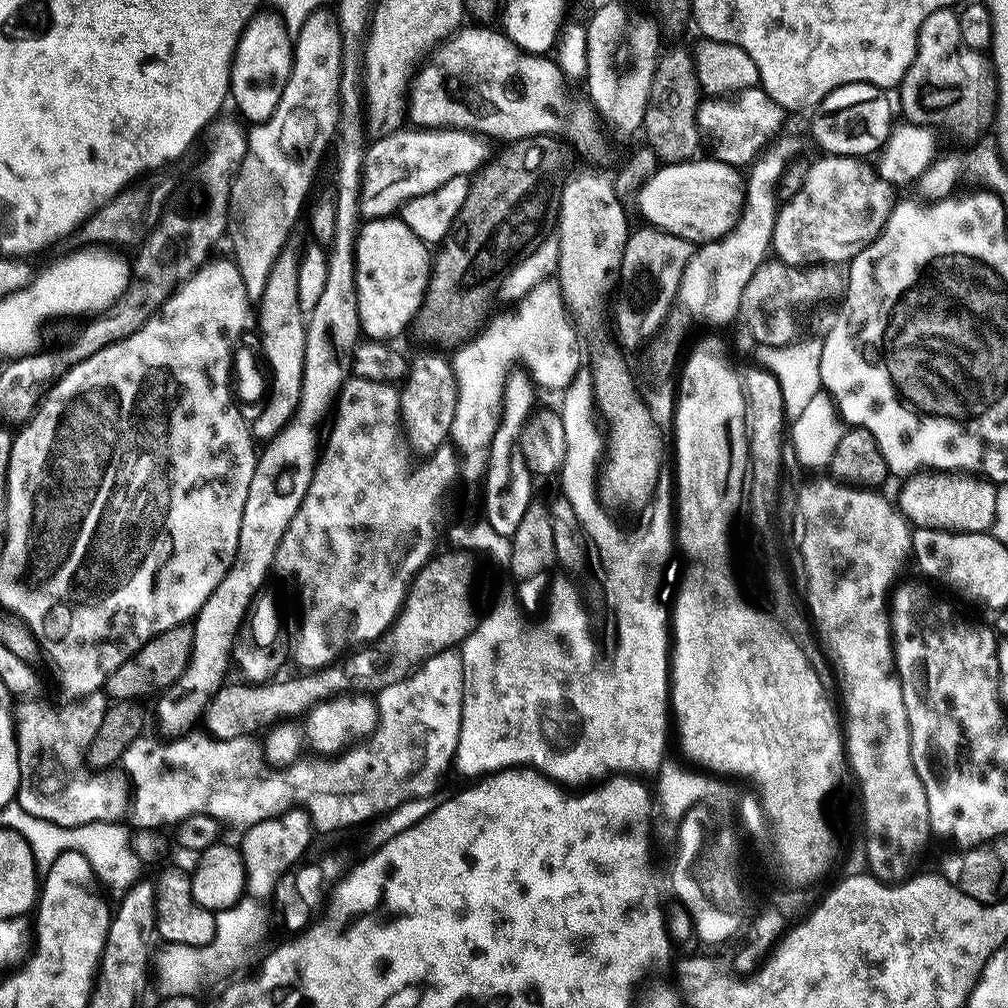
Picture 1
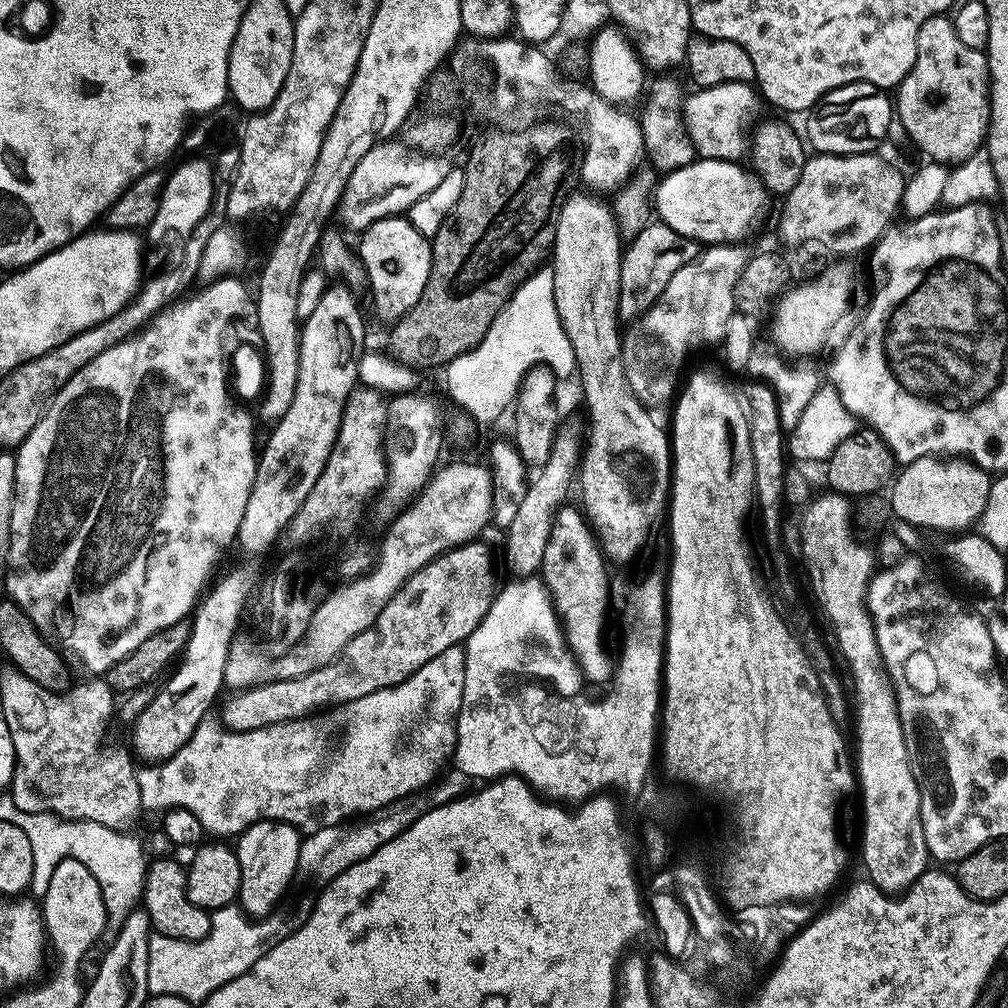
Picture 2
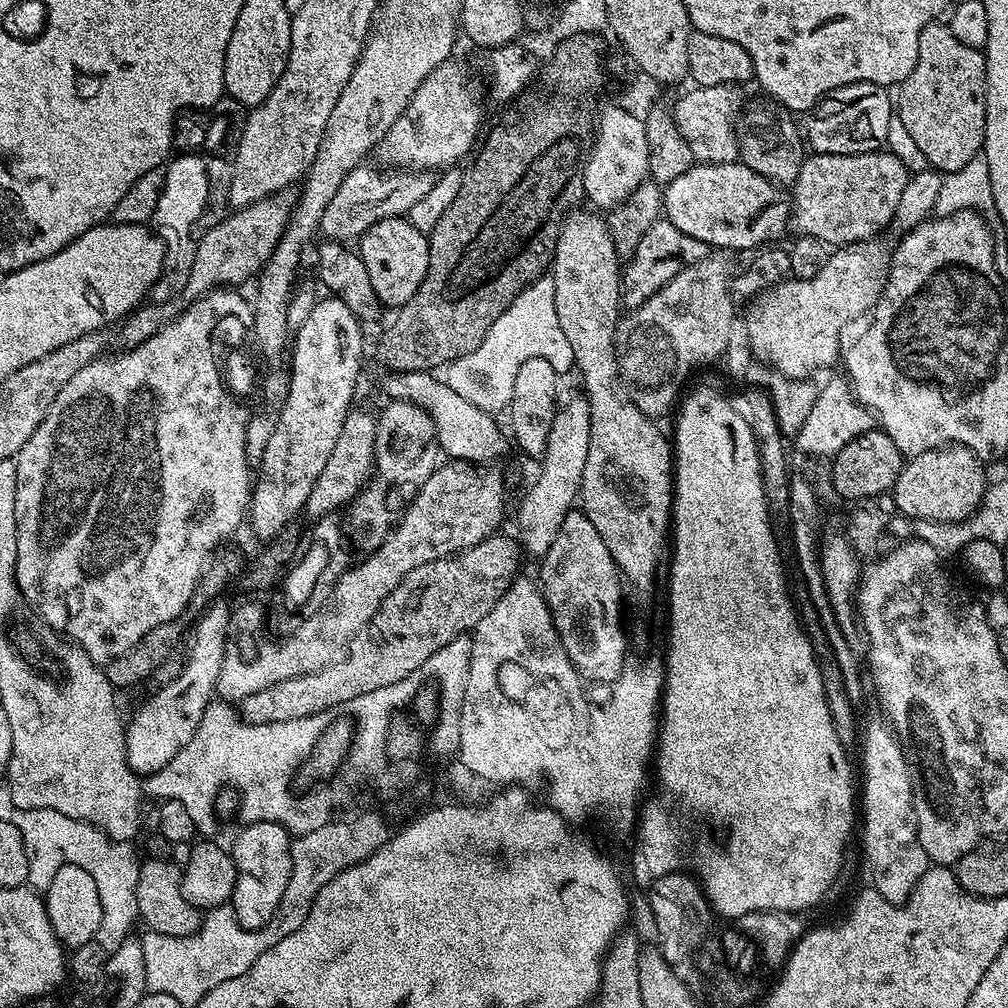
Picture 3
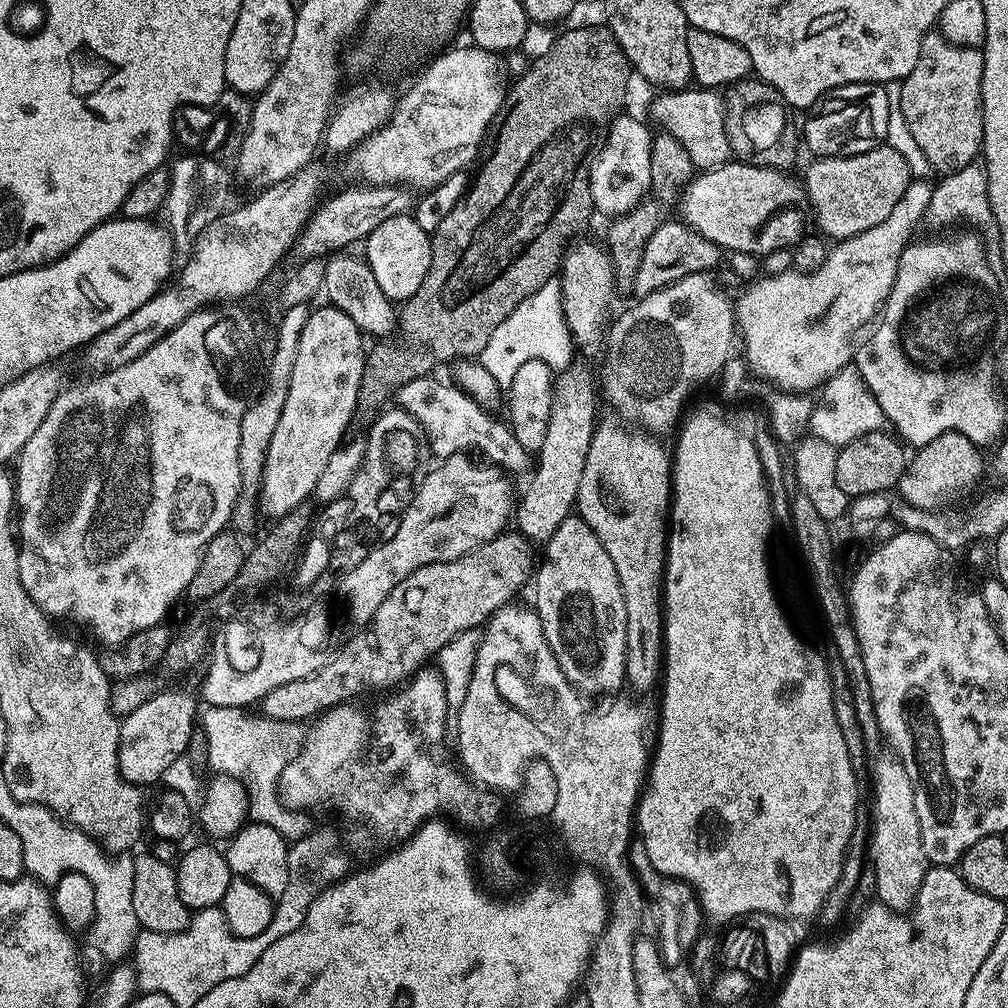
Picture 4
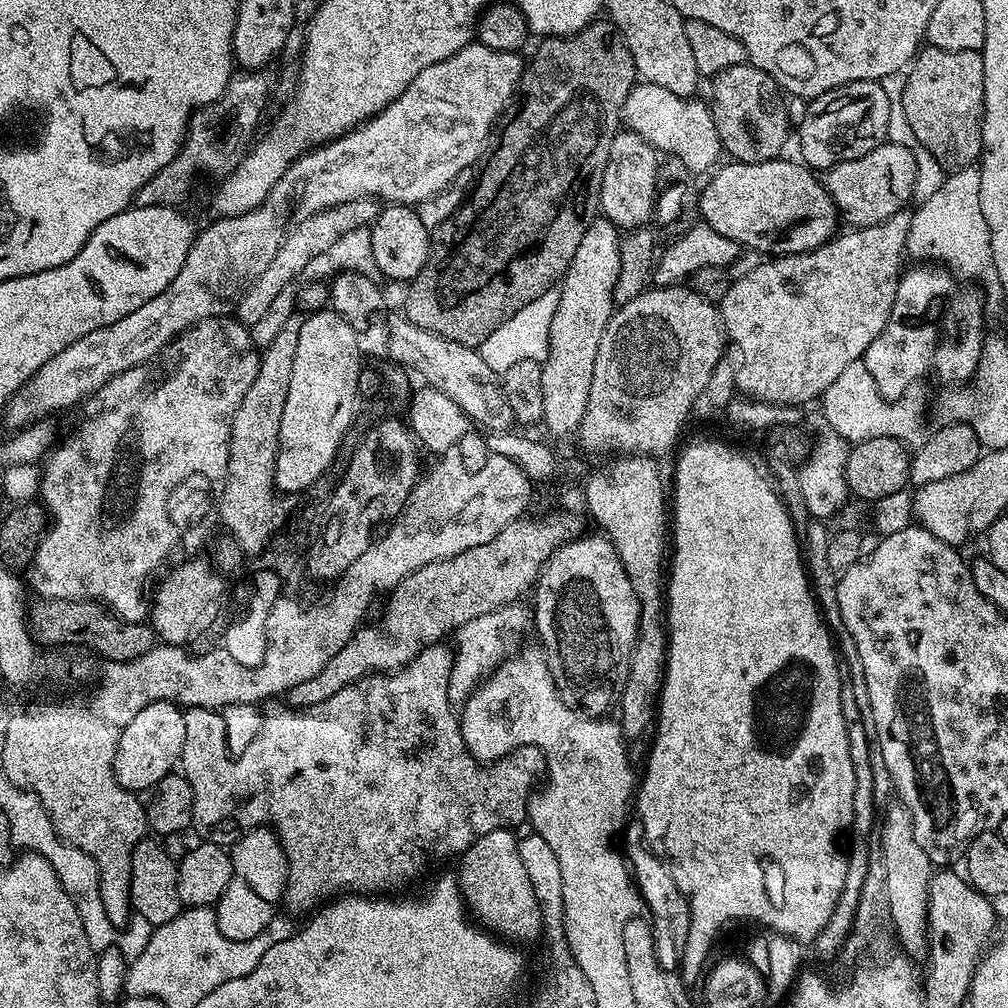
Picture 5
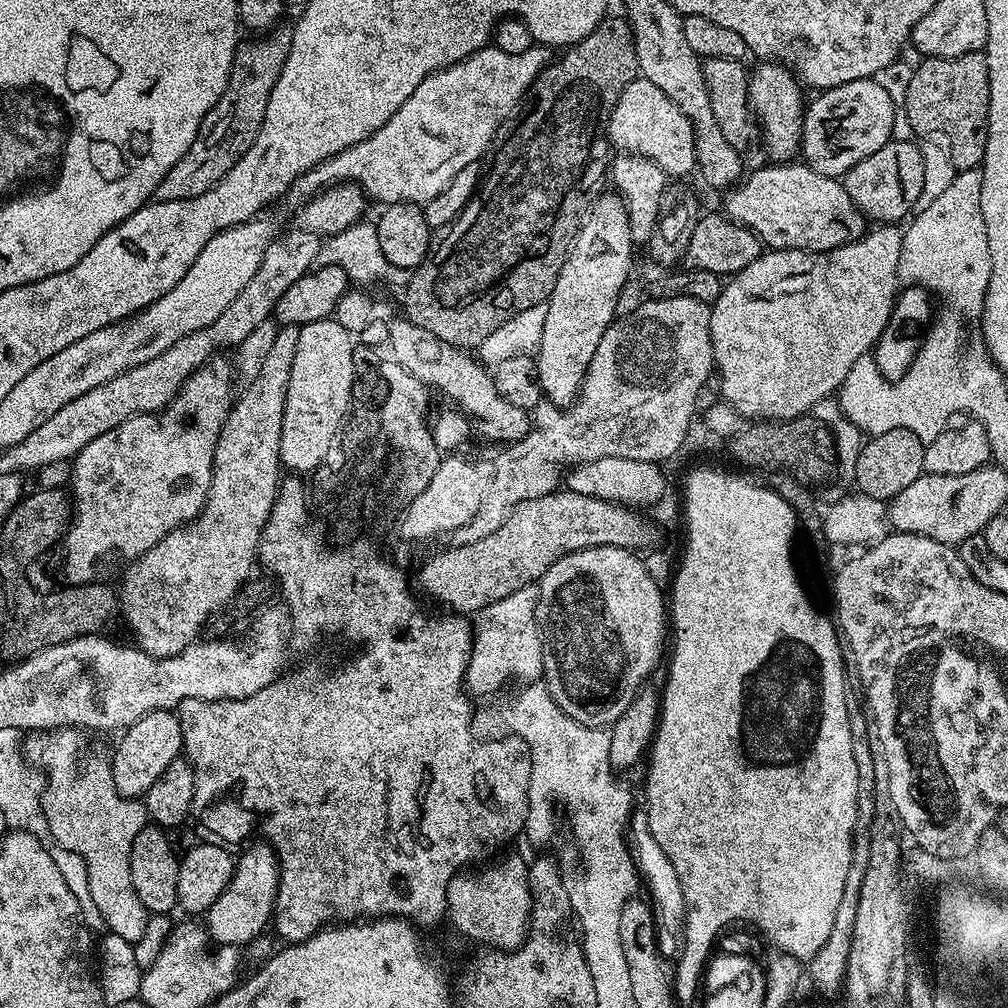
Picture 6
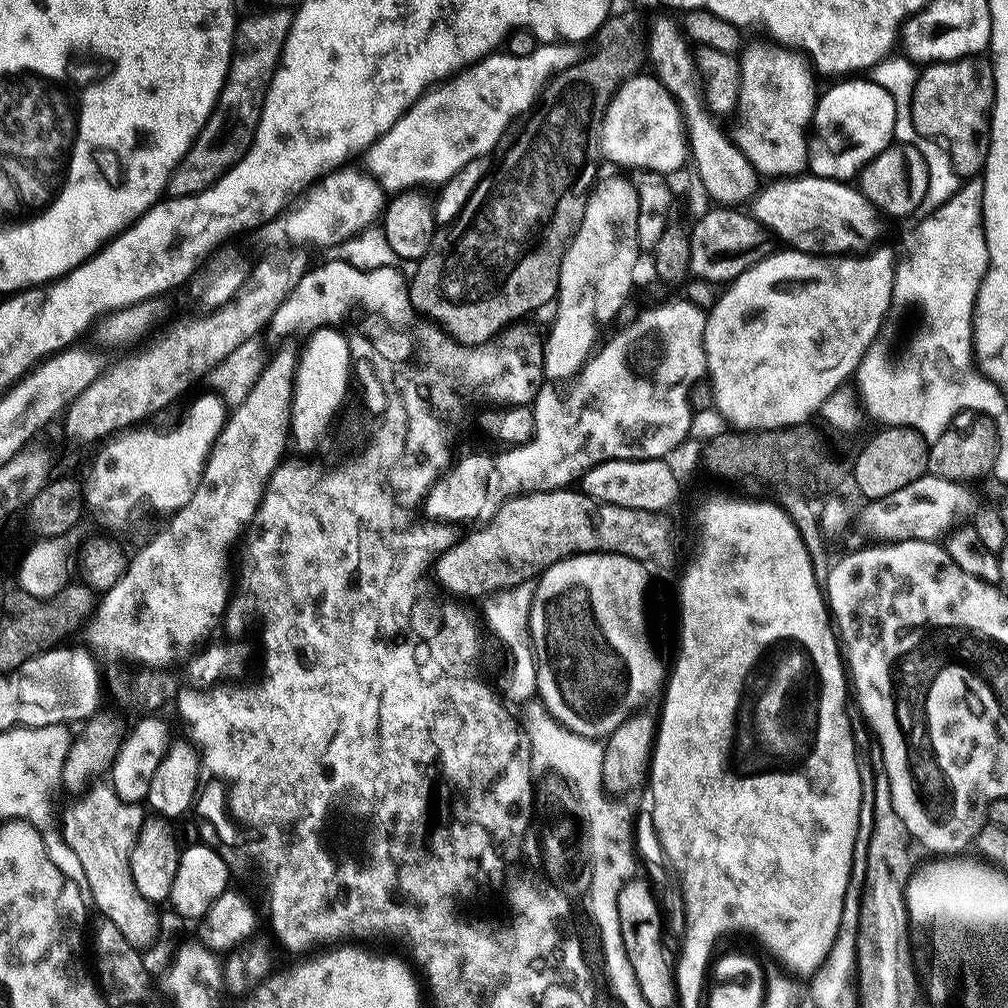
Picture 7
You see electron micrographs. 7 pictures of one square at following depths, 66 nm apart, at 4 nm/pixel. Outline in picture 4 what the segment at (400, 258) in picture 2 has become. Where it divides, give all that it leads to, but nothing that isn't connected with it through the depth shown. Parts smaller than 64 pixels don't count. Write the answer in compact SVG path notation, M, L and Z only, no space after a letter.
M412 214L386 218L382 226L378 226L368 235L363 248L363 259L374 272L375 281L382 288L386 298L393 302L409 300L418 290L418 286L422 286L426 270L430 270L432 238L426 230L422 230L422 226L418 226L416 217Z

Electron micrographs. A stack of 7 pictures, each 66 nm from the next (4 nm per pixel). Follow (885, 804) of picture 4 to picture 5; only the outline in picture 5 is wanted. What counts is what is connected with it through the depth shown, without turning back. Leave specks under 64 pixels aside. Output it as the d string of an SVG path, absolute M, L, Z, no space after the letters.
M892 802L888 804L886 811L882 816L882 824L884 820L884 833L880 836L880 847L878 847L878 853L881 856L882 862L885 864L885 876L886 876L886 897L889 899L889 914L888 920L890 924L896 927L896 936L900 939L903 955L911 958L913 961L920 962L927 957L928 954L928 884L932 881L934 875L934 865L931 860L928 859L928 855L922 850L922 846L918 846L918 842L914 838L914 826L912 825L912 815L909 814L907 808L899 802Z

